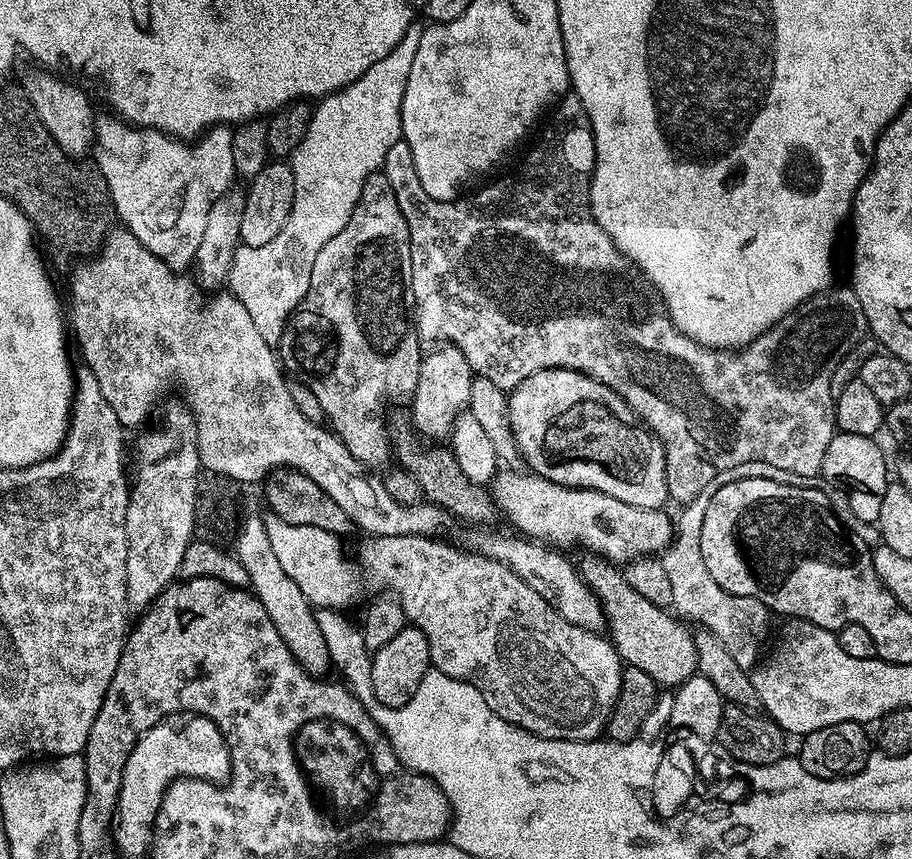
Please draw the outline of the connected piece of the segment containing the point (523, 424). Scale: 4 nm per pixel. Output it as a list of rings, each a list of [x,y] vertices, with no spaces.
[[[537,368],[534,374],[530,374],[522,382],[518,382],[516,388],[507,393],[508,398],[508,418],[510,420],[510,430],[518,444],[518,450],[524,455],[525,465],[535,475],[546,478],[555,484],[561,484],[567,488],[589,488],[598,490],[602,494],[610,494],[610,498],[618,498],[618,502],[630,502],[630,506],[639,508],[659,508],[663,509],[669,503],[668,487],[666,486],[666,458],[664,457],[664,447],[659,438],[652,435],[645,425],[640,423],[639,418],[630,410],[630,406],[610,386],[602,386],[594,378],[590,378],[581,372],[575,372],[569,368]]]

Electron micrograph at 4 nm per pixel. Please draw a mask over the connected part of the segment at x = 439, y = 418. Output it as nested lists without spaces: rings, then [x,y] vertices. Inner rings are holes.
[[[444,346],[441,352],[432,352],[423,357],[418,370],[418,386],[412,391],[410,424],[425,441],[444,442],[451,437],[452,423],[459,412],[465,411],[470,398],[470,386],[474,373],[470,362],[455,346]]]

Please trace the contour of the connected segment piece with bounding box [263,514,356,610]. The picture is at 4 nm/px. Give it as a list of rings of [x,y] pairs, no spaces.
[[[271,514],[265,515],[263,521],[274,558],[278,558],[282,570],[298,585],[298,590],[302,590],[313,609],[344,610],[352,600],[352,575],[356,568],[344,557],[341,537],[318,530],[318,526],[287,524]]]

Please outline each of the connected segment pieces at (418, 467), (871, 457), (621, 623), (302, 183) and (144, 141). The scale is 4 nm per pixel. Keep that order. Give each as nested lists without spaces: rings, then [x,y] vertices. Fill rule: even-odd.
[[[407,419],[400,420],[396,424],[396,432],[391,433],[391,443],[394,445],[394,456],[400,459],[399,467],[409,472],[422,486],[424,500],[430,504],[436,504],[447,512],[449,517],[465,520],[468,524],[480,524],[476,526],[492,526],[498,520],[498,509],[491,495],[481,485],[472,484],[464,474],[462,468],[454,458],[451,450],[444,446],[432,446],[429,452],[420,449],[421,441],[417,433],[410,427]]]
[[[837,431],[830,446],[826,446],[826,458],[822,458],[820,476],[828,479],[836,488],[848,491],[848,508],[864,524],[875,525],[880,518],[882,498],[890,483],[890,464],[884,461],[884,452],[871,436],[846,434]]]
[[[588,554],[585,557],[578,564],[580,577],[586,582],[586,586],[592,588],[602,606],[607,635],[621,661],[629,668],[637,668],[650,674],[650,678],[654,678],[660,686],[678,686],[697,675],[693,629],[671,611],[652,605],[646,598],[642,598],[626,582],[623,571],[603,556]]]
[[[423,23],[410,25],[406,34],[402,34],[402,42],[398,42],[398,46],[394,46],[394,50],[390,50],[390,54],[386,54],[382,62],[374,62],[374,66],[370,66],[370,70],[366,70],[362,78],[358,78],[341,92],[323,97],[315,105],[306,134],[290,157],[294,173],[294,202],[290,218],[286,218],[286,226],[282,226],[275,238],[270,238],[270,242],[263,246],[241,246],[236,249],[227,287],[238,298],[238,302],[246,306],[246,314],[250,314],[254,326],[258,326],[258,334],[276,338],[283,332],[289,316],[304,301],[304,295],[310,286],[310,270],[314,270],[314,258],[318,258],[318,250],[322,250],[325,242],[334,238],[334,234],[338,234],[342,226],[350,222],[350,214],[362,194],[366,178],[383,169],[386,150],[390,150],[390,146],[394,146],[394,142],[402,138],[402,94],[406,90],[406,78],[410,78],[410,66],[414,66],[414,54],[418,54],[418,42],[424,30]]]
[[[97,115],[94,120],[94,164],[104,176],[115,215],[120,215],[121,225],[163,264],[173,270],[187,269],[184,267],[195,261],[198,242],[202,242],[210,206],[233,187],[233,129],[217,126],[195,142],[185,142],[107,115]]]

